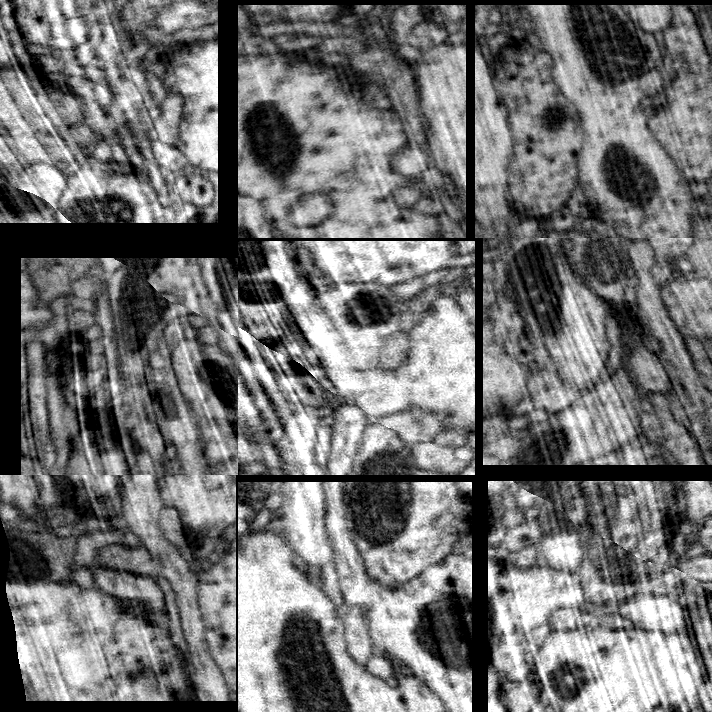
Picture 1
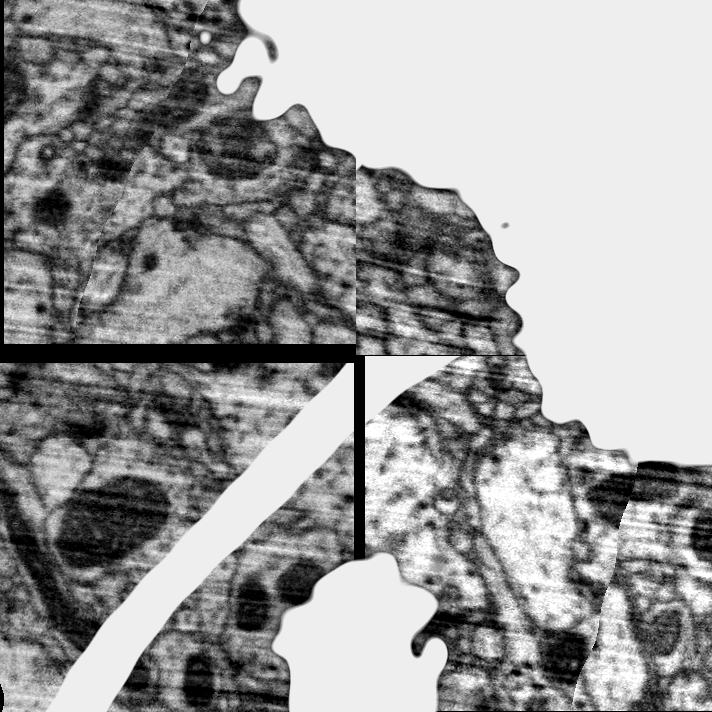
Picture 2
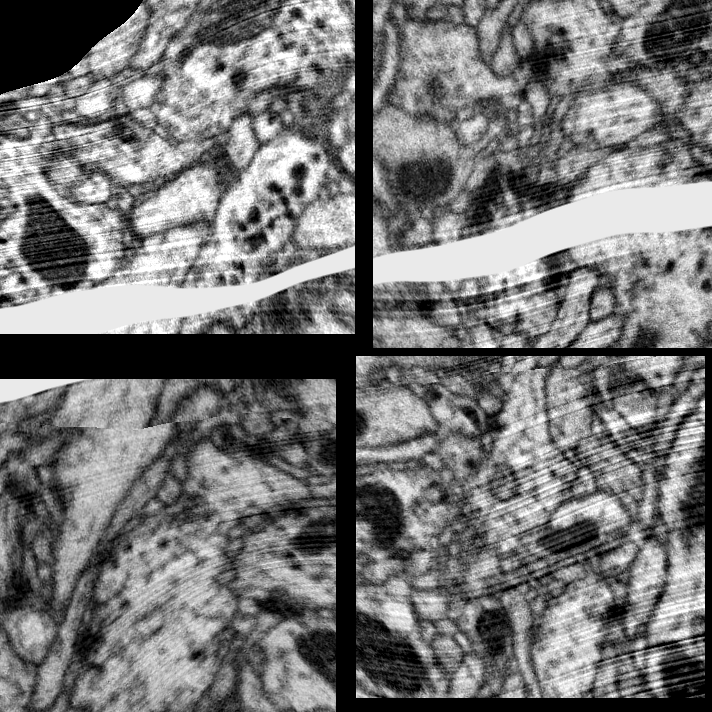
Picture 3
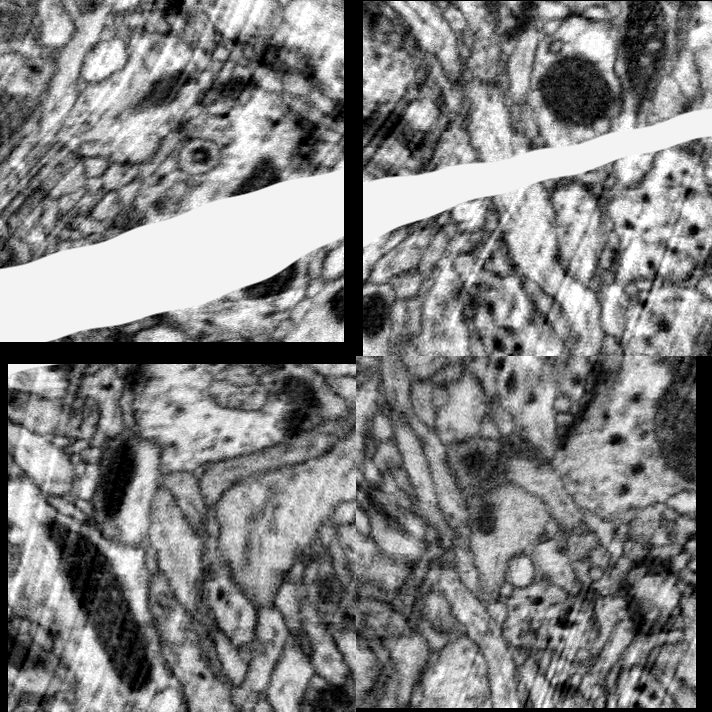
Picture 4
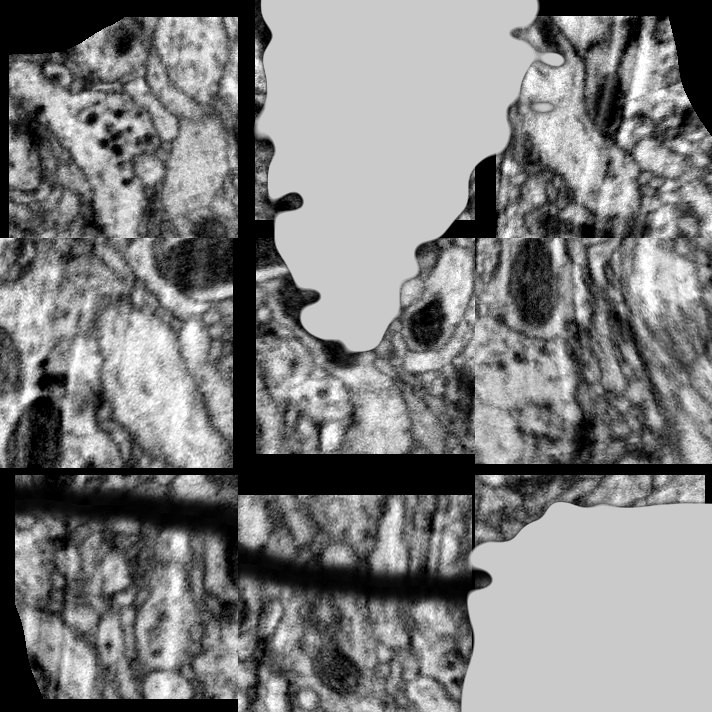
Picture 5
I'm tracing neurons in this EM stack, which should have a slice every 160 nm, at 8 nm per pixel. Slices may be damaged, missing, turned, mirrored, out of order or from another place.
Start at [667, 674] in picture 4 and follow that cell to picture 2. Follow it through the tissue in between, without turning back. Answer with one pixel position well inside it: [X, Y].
[265, 233]

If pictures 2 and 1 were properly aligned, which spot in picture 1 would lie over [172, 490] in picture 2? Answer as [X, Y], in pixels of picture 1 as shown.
[143, 188]

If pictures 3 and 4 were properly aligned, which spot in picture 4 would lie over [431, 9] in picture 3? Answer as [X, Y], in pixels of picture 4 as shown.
[617, 555]

